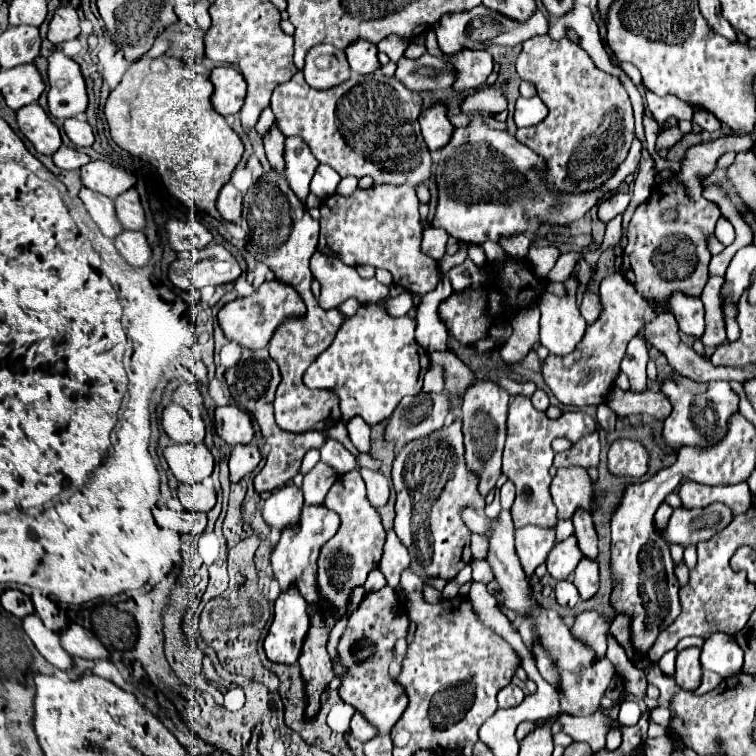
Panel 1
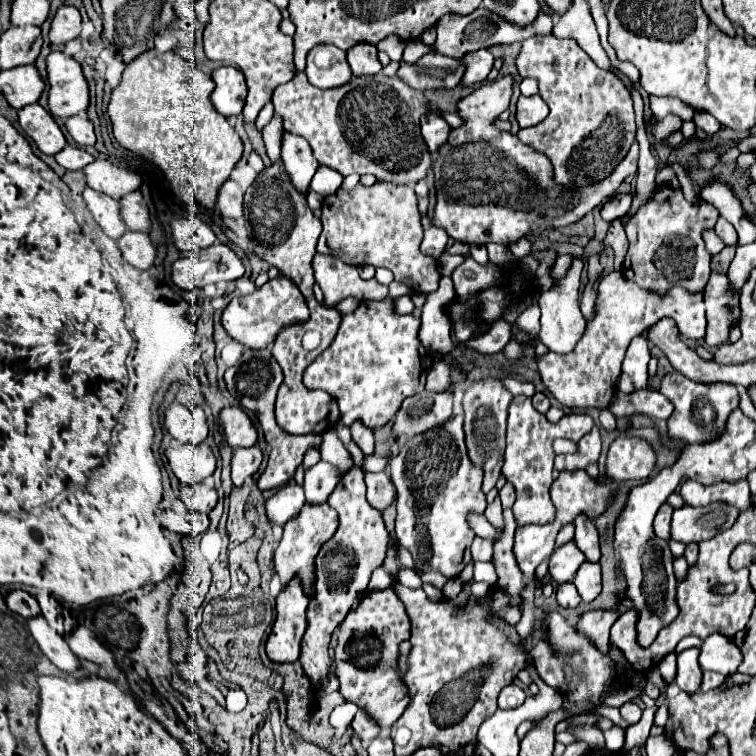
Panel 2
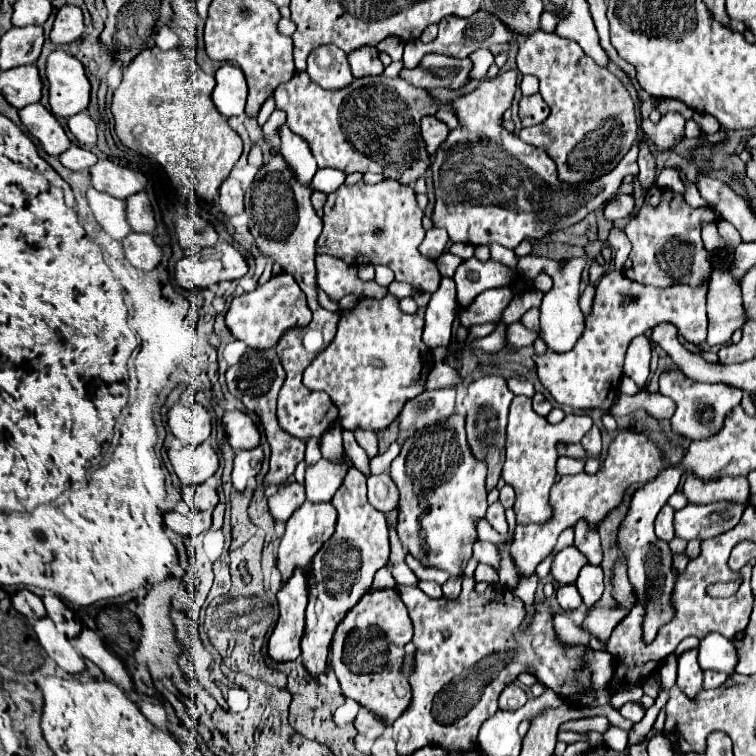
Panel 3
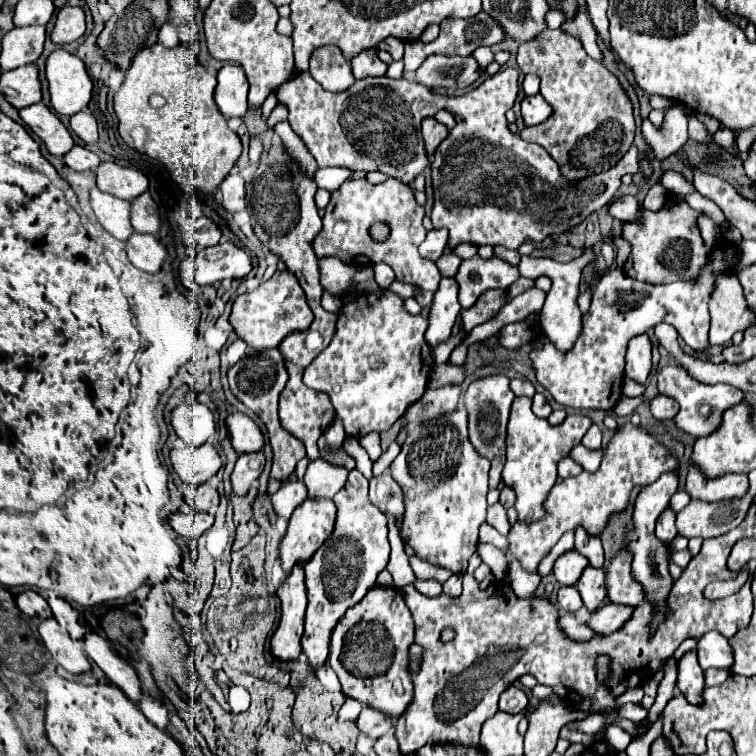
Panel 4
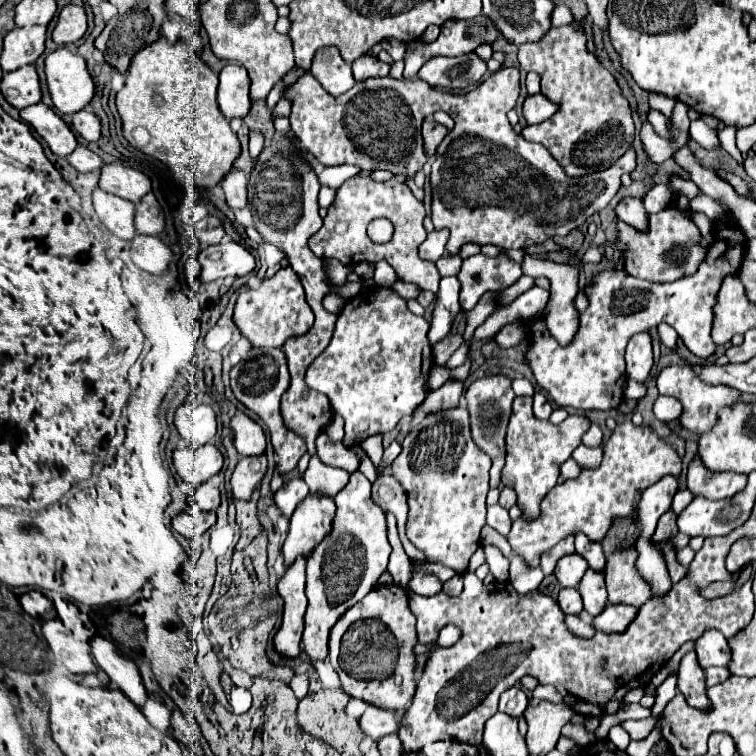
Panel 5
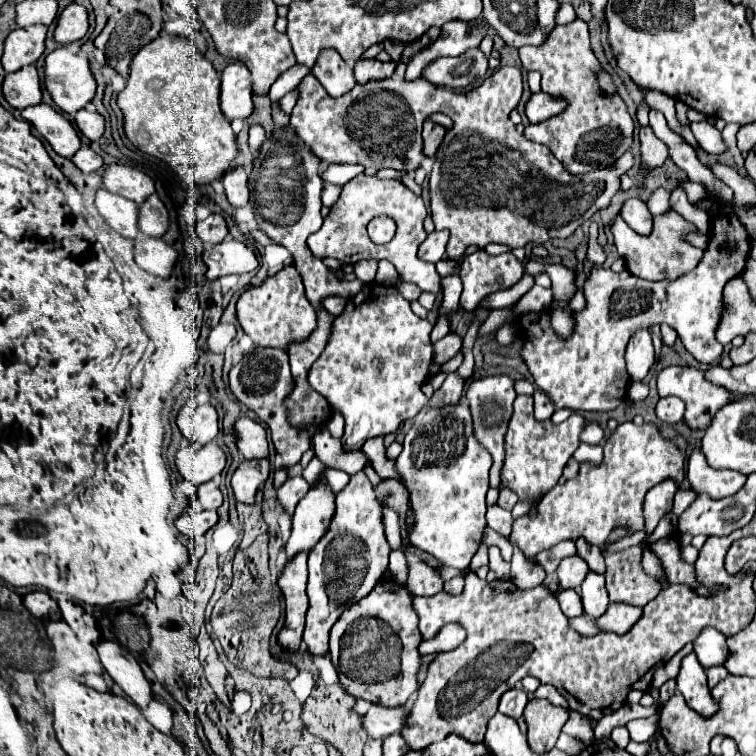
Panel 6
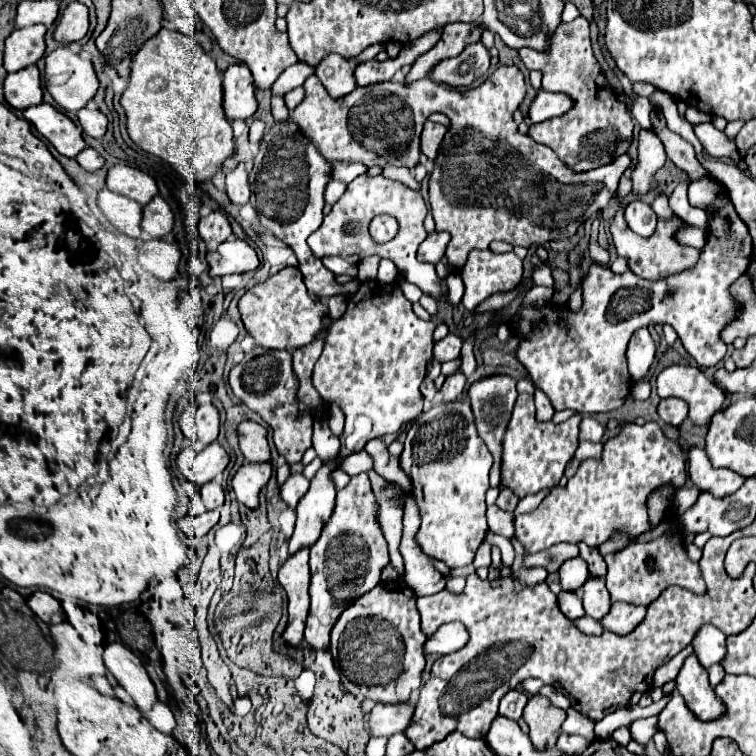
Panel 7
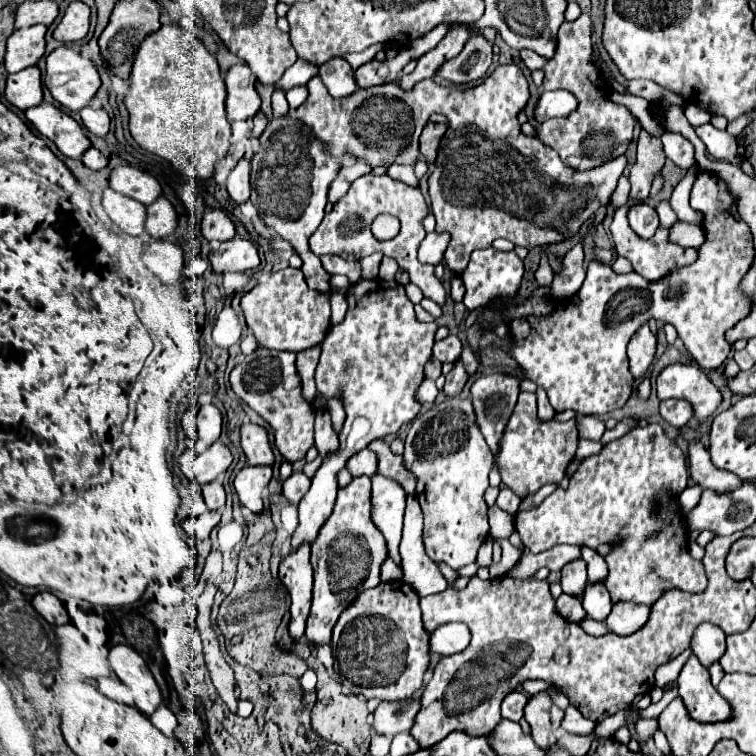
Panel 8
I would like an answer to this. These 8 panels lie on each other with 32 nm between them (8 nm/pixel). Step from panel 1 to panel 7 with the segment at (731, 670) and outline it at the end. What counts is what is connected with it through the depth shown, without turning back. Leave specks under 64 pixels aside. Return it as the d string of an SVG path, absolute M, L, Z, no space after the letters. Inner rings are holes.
M710 624L696 634L692 646L694 646L694 654L698 656L704 668L710 668L712 664L720 664L726 656L726 636L718 628L712 628Z

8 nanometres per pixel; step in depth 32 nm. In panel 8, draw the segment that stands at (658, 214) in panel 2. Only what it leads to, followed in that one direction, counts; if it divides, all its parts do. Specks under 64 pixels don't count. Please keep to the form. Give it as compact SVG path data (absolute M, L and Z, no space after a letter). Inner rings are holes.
M626 206L618 208L616 214L614 214L614 220L610 224L610 232L612 232L612 238L614 238L614 246L616 246L616 252L618 256L624 256L632 262L632 268L634 272L638 272L640 276L648 278L648 280L658 280L666 274L670 274L672 270L678 270L678 268L684 268L684 266L690 266L696 256L698 256L698 250L696 248L682 248L674 242L668 240L670 236L670 228L664 228L664 226L658 226L656 234L648 240L640 238L636 232L632 232L632 228L628 226L628 220L626 220Z

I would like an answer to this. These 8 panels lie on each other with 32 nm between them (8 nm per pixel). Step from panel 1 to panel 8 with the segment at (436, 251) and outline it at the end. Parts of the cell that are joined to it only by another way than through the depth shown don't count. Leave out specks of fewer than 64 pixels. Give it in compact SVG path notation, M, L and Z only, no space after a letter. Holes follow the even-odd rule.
M438 232L426 234L426 238L422 240L418 248L418 260L424 264L432 264L432 266L440 264L448 242L450 242L450 234L438 234Z

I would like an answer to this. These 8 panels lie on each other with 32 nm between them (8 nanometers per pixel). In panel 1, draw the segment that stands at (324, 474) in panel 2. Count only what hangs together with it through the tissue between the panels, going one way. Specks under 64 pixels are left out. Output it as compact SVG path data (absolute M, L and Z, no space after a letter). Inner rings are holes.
M318 462L316 468L312 468L314 472L308 472L304 476L304 482L302 482L302 492L304 492L304 502L306 504L322 504L324 502L324 496L328 494L328 488L332 484L332 480L336 480L336 472Z

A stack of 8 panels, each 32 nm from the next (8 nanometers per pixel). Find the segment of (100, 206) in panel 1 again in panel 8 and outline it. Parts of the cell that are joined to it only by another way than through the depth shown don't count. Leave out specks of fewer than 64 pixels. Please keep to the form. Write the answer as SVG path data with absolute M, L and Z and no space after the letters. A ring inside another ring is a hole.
M110 188L102 192L102 206L110 220L126 234L140 236L144 234L144 220L146 220L146 206L126 198L124 194L118 194Z

